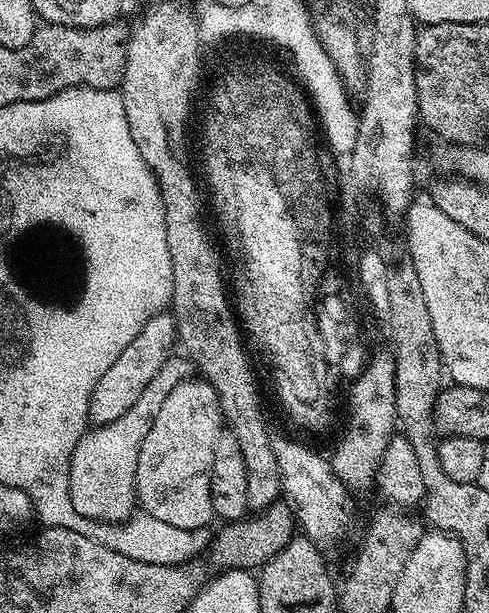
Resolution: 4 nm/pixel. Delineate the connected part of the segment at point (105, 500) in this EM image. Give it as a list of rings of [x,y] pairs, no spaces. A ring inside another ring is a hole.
[[[169,358],[164,363],[162,370],[154,374],[153,380],[145,387],[138,402],[122,418],[108,425],[89,427],[78,446],[74,446],[74,454],[70,458],[70,502],[74,502],[74,510],[78,510],[80,516],[106,524],[119,524],[137,511],[136,471],[142,442],[146,434],[150,434],[150,426],[158,410],[162,410],[162,402],[166,402],[166,394],[170,394],[174,386],[189,379],[194,372],[187,359],[176,359]]]

